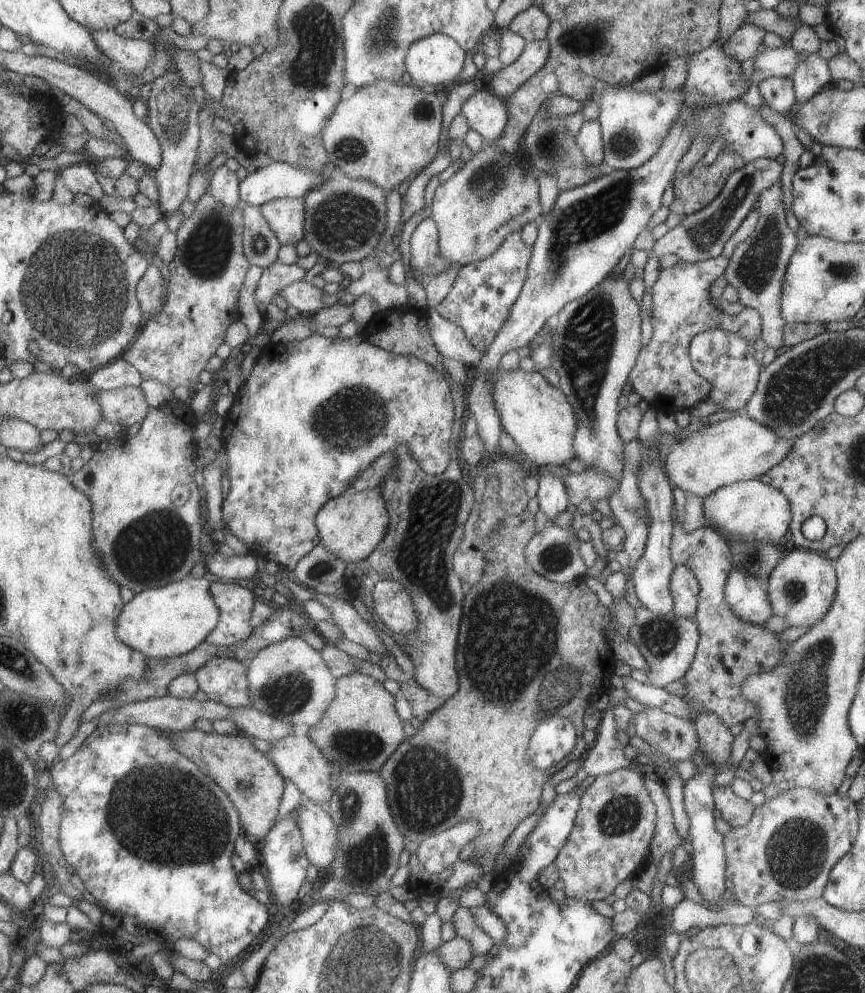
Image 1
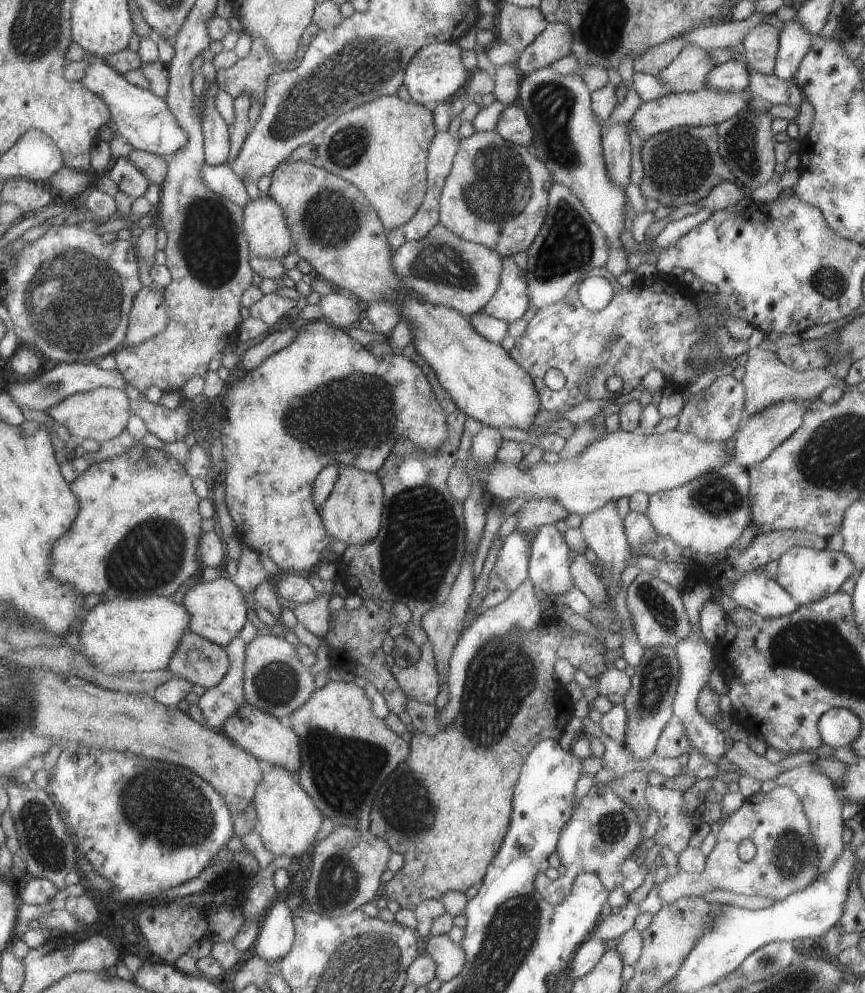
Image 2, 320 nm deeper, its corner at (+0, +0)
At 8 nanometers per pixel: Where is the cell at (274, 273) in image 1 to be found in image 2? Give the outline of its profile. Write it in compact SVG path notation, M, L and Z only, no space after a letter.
M273 292L271 294L262 295L261 298L249 307L250 317L261 320L269 326L270 330L277 329L276 322L280 318L287 317L287 311L295 307L296 302L289 298L282 298Z

